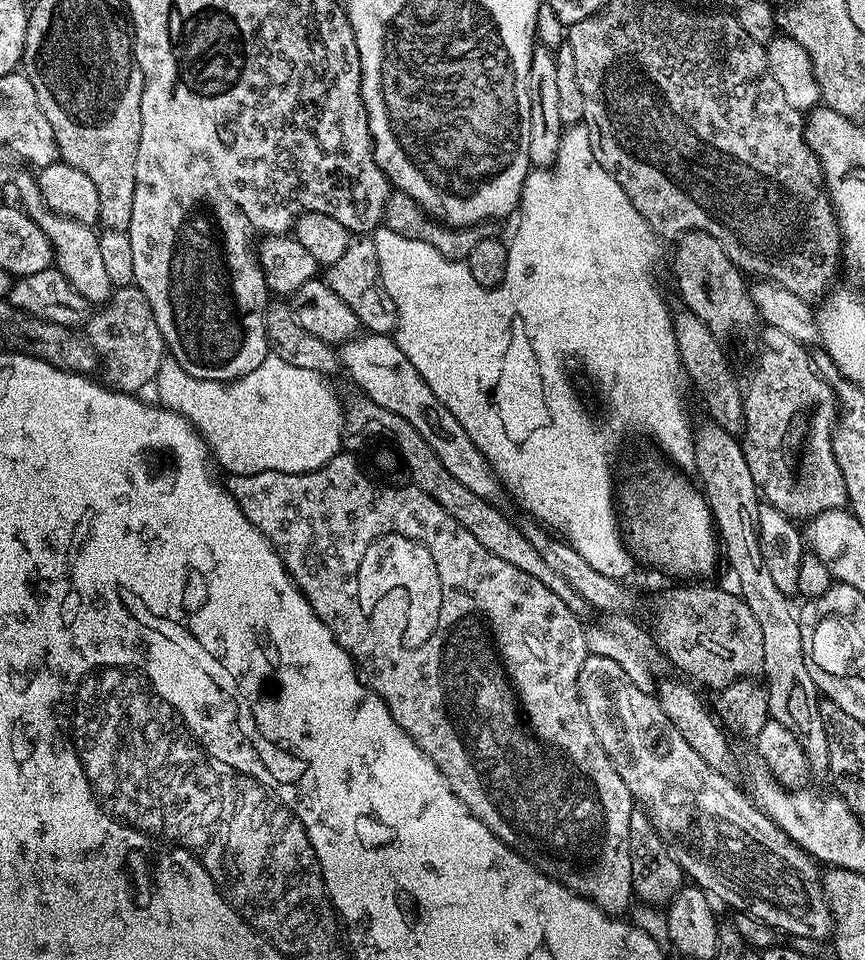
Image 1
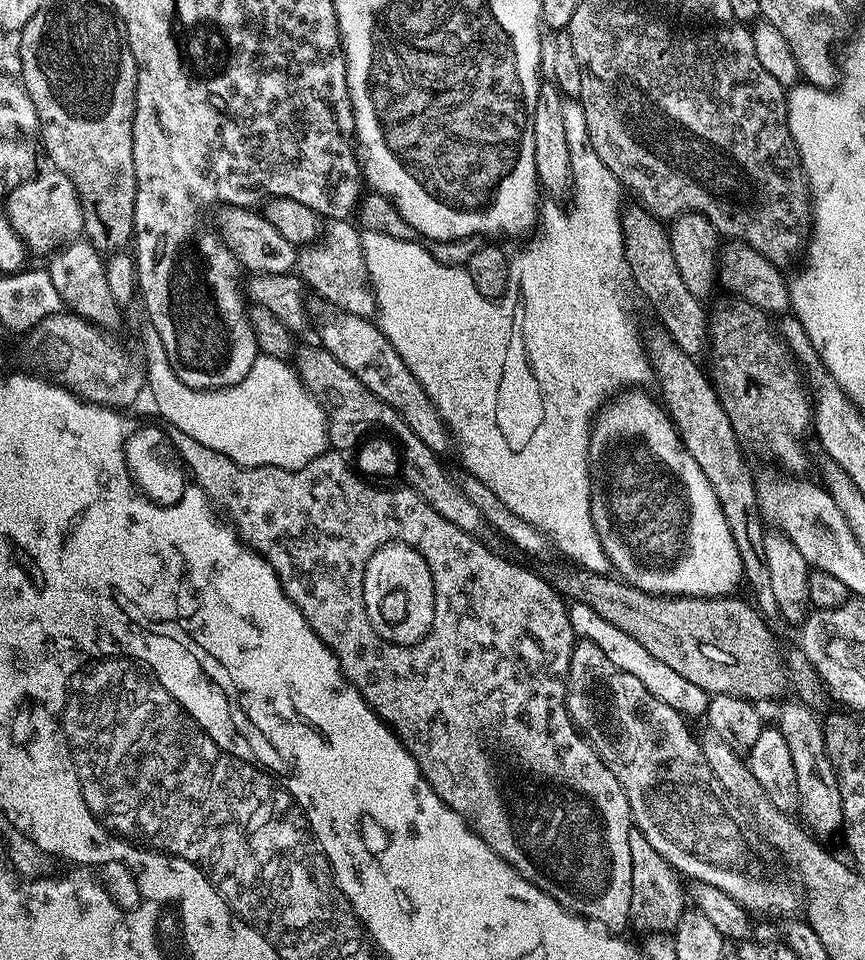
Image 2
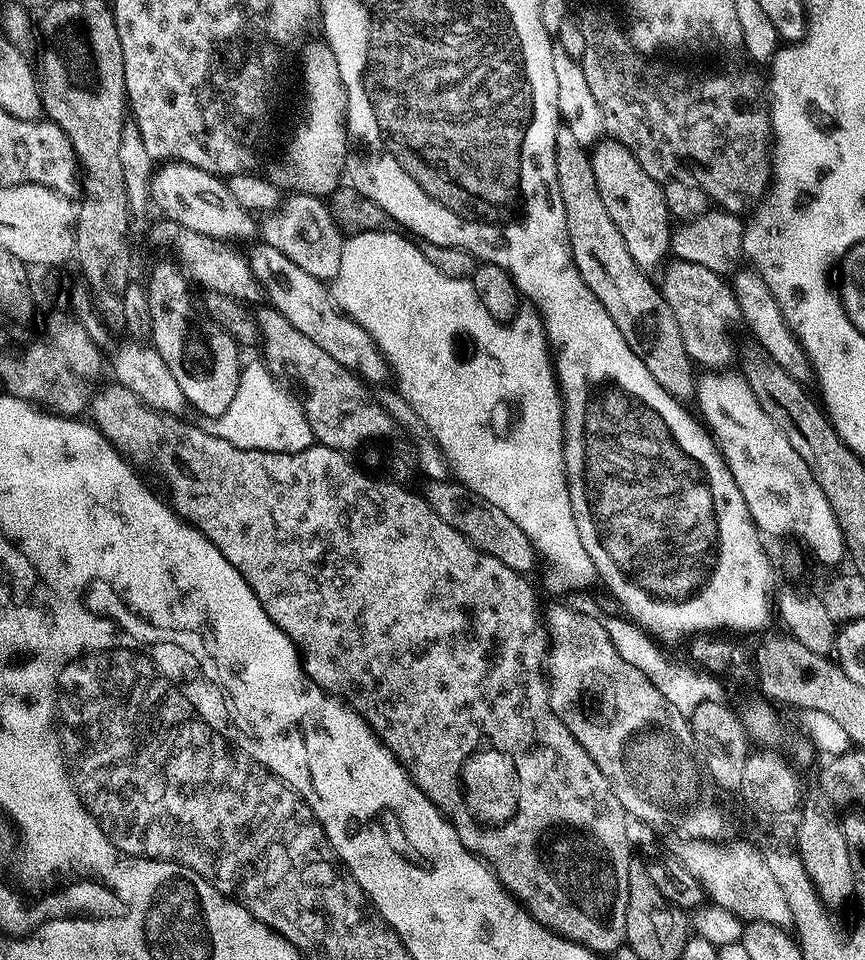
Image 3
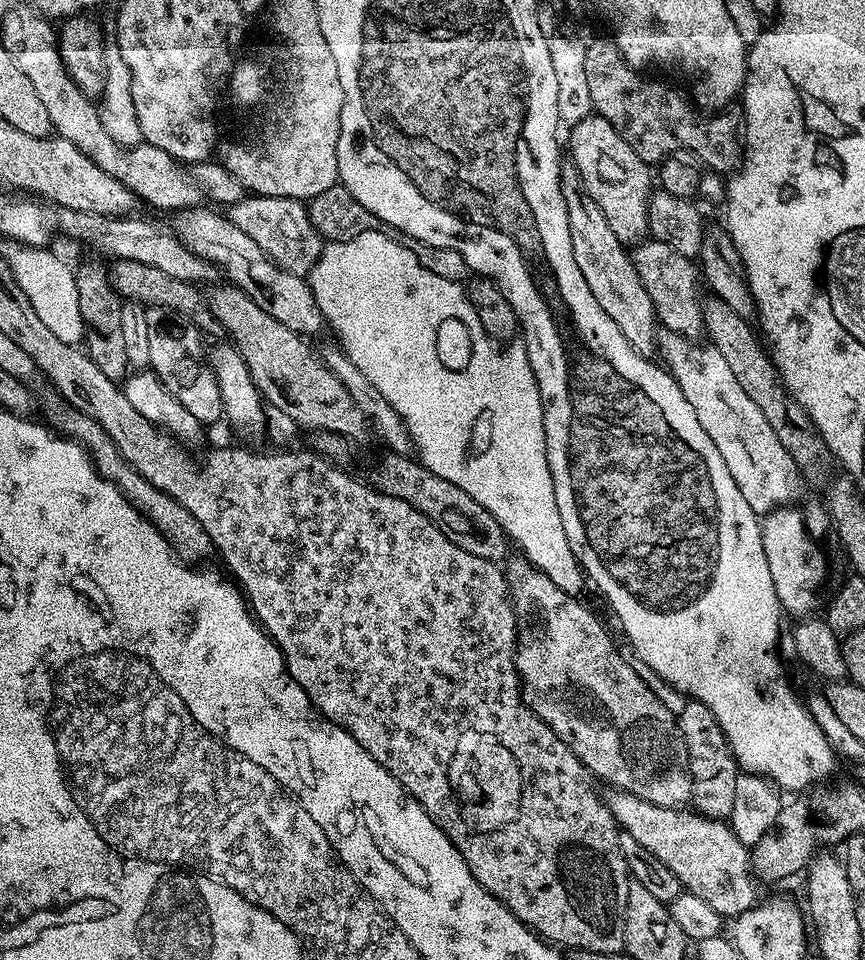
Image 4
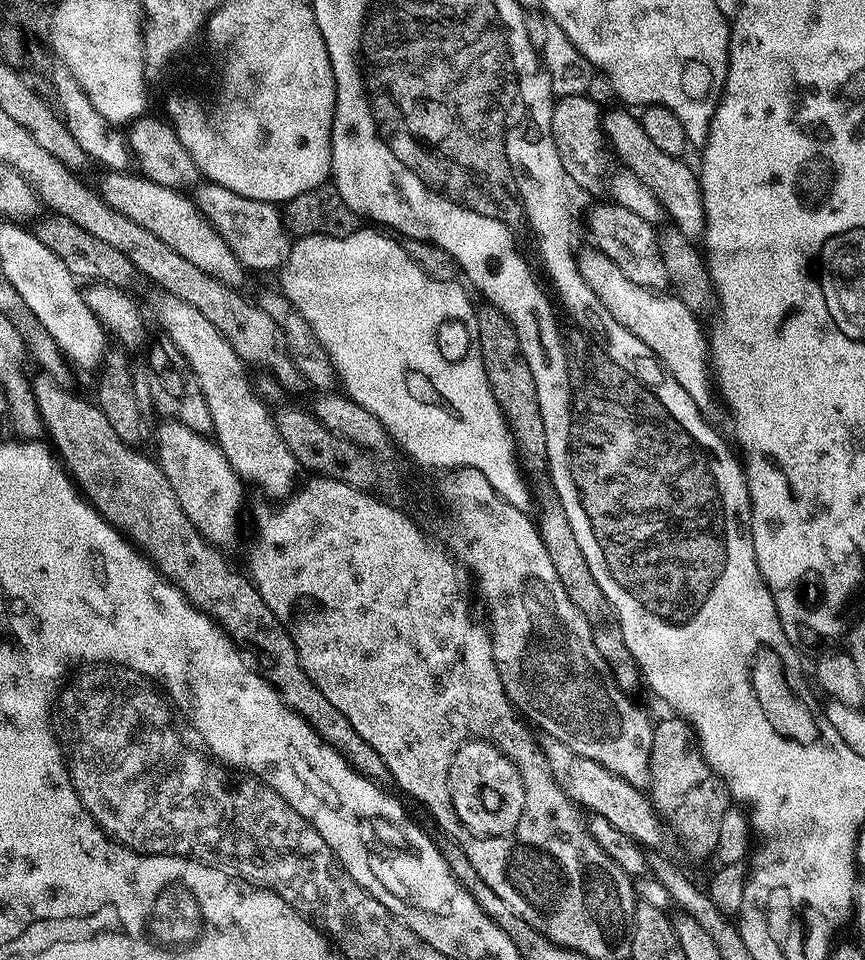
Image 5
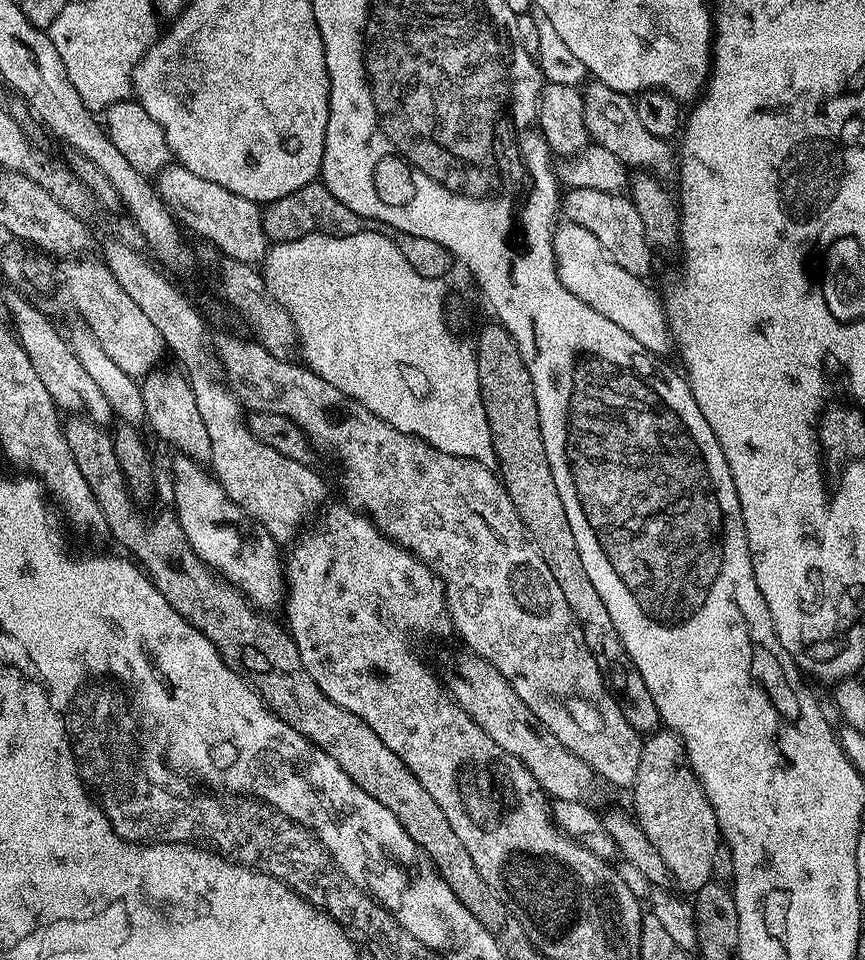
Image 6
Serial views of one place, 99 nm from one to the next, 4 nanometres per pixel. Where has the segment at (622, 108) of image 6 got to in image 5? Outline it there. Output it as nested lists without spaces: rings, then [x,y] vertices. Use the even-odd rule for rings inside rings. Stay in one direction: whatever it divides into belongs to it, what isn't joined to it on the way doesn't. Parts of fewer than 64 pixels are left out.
[[[616,110],[605,111],[602,119],[604,121],[604,134],[607,136],[615,157],[625,164],[623,166],[641,180],[654,195],[657,196],[667,219],[672,219],[675,231],[681,232],[689,238],[703,237],[706,230],[706,206],[700,189],[700,177],[695,171],[692,172],[683,163],[683,159],[662,154],[650,138],[646,138],[646,130],[642,130],[639,119],[628,112]]]

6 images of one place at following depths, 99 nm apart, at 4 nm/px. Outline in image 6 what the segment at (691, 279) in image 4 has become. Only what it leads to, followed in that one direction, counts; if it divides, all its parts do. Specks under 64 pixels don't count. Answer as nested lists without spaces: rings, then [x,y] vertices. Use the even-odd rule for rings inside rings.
[[[568,188],[562,196],[562,216],[564,220],[590,230],[590,234],[602,242],[602,250],[606,250],[609,258],[622,266],[622,270],[641,278],[647,277],[647,272],[652,268],[654,249],[644,233],[642,217],[638,215],[638,210],[634,210],[627,195],[596,189]]]

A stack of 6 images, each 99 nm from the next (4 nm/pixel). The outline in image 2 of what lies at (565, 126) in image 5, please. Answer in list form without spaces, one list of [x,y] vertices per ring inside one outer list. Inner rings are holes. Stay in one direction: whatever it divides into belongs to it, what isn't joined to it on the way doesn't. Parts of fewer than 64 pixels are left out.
[[[644,206],[638,208],[625,207],[620,225],[624,231],[624,262],[627,271],[632,272],[632,280],[636,288],[648,299],[650,307],[656,311],[659,325],[671,337],[672,342],[682,346],[686,354],[700,358],[705,355],[708,343],[708,317],[701,297],[695,296],[686,282],[682,282],[682,274],[678,272],[678,262],[674,262],[674,250],[670,250],[668,228]]]

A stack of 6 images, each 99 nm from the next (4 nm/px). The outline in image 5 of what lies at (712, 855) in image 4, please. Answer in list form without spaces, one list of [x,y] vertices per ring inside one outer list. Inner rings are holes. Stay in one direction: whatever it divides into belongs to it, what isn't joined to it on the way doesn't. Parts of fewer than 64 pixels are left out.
[[[548,738],[543,741],[542,747],[556,784],[562,786],[562,790],[575,804],[579,804],[585,813],[606,818],[606,822],[612,823],[617,830],[622,830],[622,834],[630,834],[630,838],[637,840],[645,849],[656,850],[652,848],[658,847],[663,842],[664,828],[666,832],[665,821],[653,808],[651,799],[641,789],[630,786],[630,782],[618,778],[618,774],[610,774],[610,770],[606,770],[606,766],[598,766],[598,762],[590,762],[590,758],[582,758],[578,754],[574,754],[574,750],[570,750],[570,746],[566,746],[562,742]]]

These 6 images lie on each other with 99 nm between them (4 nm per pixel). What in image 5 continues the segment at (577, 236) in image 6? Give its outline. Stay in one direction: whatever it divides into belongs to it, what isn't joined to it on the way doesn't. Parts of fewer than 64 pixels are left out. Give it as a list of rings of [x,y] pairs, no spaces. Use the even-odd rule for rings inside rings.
[[[584,252],[578,256],[580,273],[586,286],[590,286],[602,306],[610,310],[614,322],[626,326],[638,342],[646,342],[674,382],[678,382],[678,386],[694,398],[700,409],[708,410],[712,404],[712,392],[714,396],[714,376],[710,371],[710,340],[700,329],[701,321],[675,294],[657,294],[651,288],[638,286],[638,282],[630,282],[610,258],[601,252],[595,255]]]

